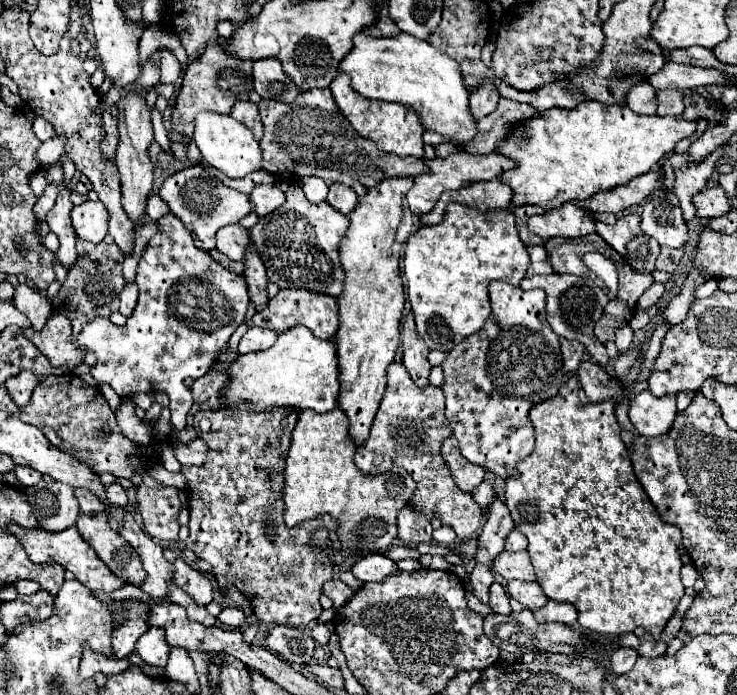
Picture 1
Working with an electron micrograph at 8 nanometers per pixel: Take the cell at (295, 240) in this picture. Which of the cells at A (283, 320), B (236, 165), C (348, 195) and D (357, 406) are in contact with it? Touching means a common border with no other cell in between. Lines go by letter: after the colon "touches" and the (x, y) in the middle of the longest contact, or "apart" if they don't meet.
A: touches (309, 290)
B: apart
C: touches (336, 209)
D: touches (339, 257)

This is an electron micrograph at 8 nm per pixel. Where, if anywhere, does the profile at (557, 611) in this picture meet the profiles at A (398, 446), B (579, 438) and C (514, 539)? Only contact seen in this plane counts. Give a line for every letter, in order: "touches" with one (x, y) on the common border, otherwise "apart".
A: apart
B: touches (569, 603)
C: apart

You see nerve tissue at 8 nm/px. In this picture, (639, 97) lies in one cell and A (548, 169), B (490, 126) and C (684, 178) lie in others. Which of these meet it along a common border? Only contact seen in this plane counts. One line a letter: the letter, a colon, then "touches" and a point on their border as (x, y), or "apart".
A: touches (639, 112)
B: apart
C: apart

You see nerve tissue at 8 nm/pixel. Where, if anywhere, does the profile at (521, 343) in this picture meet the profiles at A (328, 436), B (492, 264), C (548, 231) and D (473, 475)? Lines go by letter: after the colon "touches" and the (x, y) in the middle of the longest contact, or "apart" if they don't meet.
A: apart
B: touches (490, 309)
C: apart
D: touches (463, 456)

